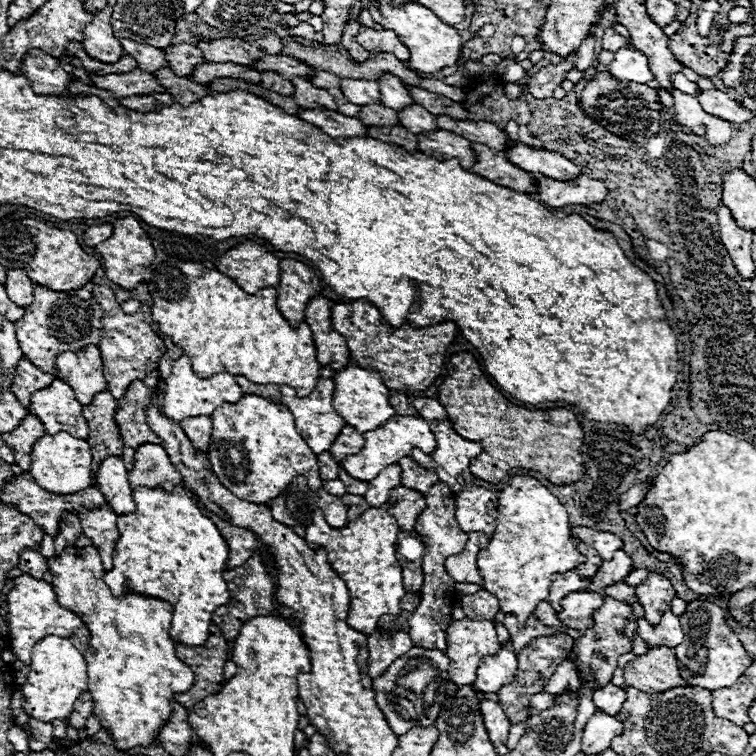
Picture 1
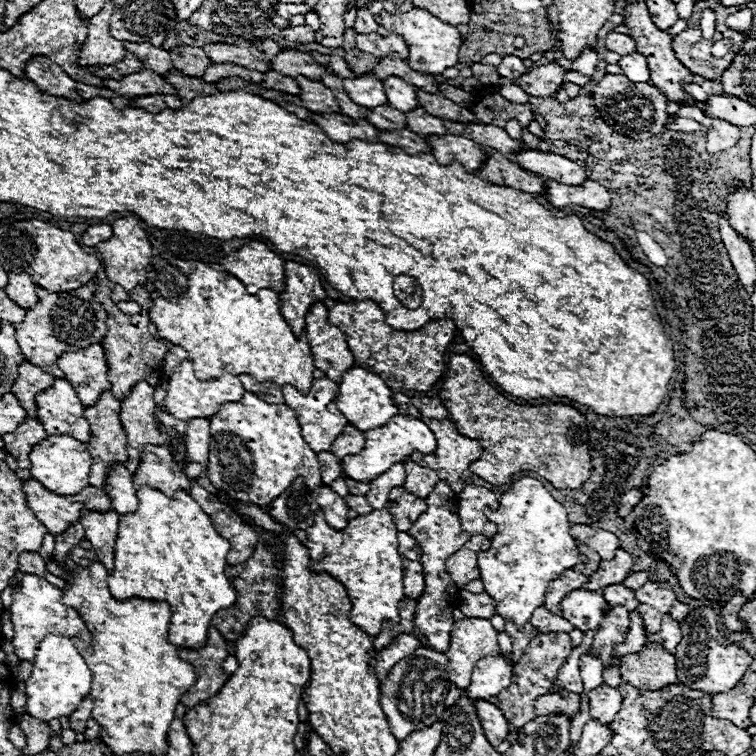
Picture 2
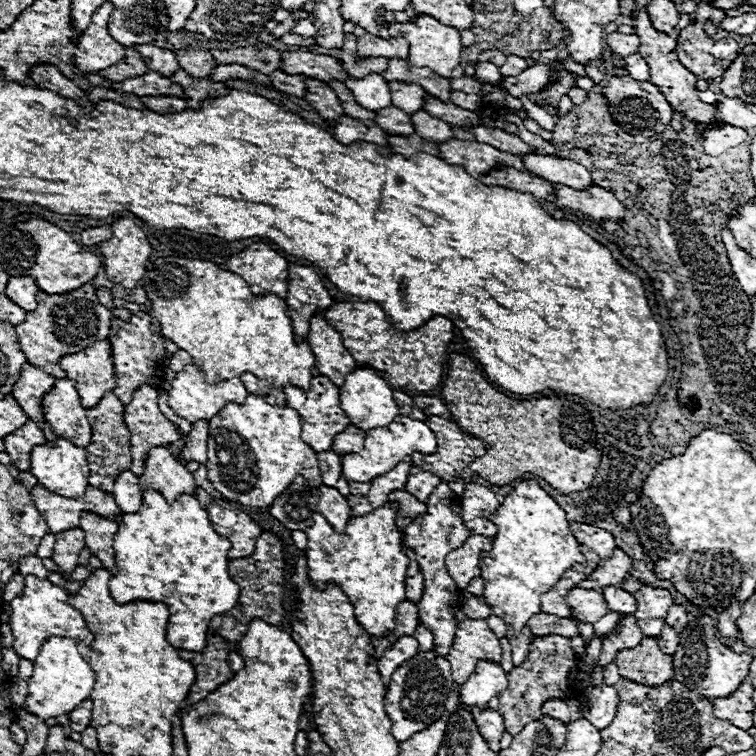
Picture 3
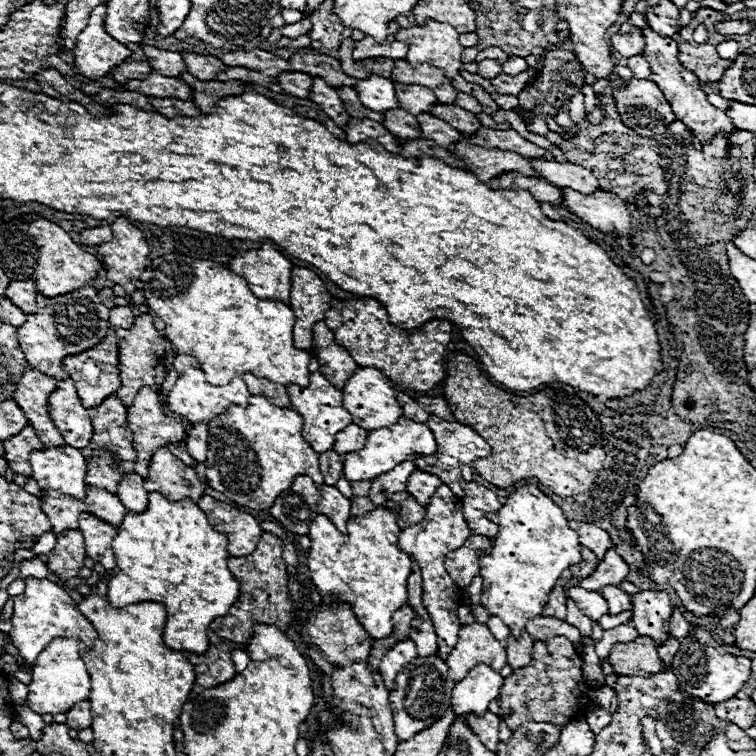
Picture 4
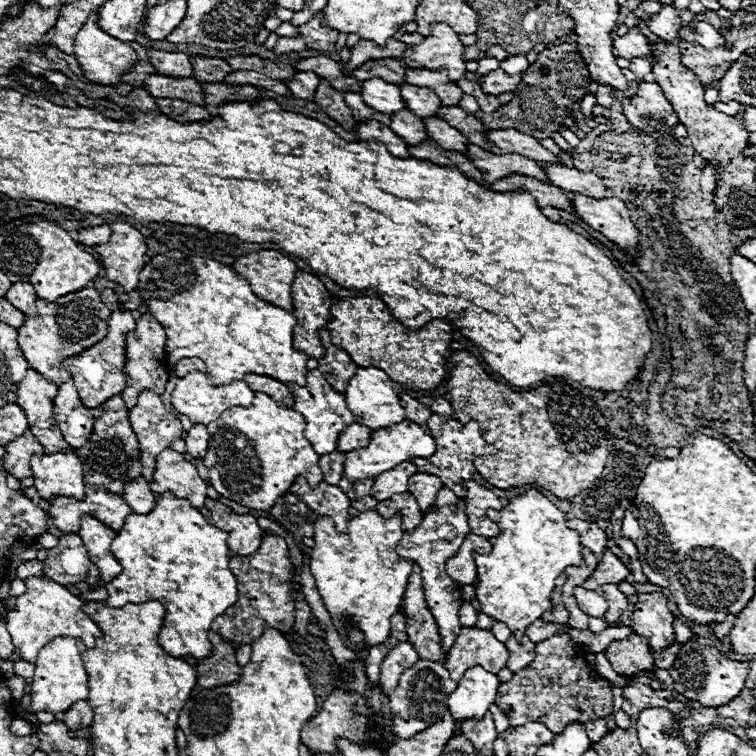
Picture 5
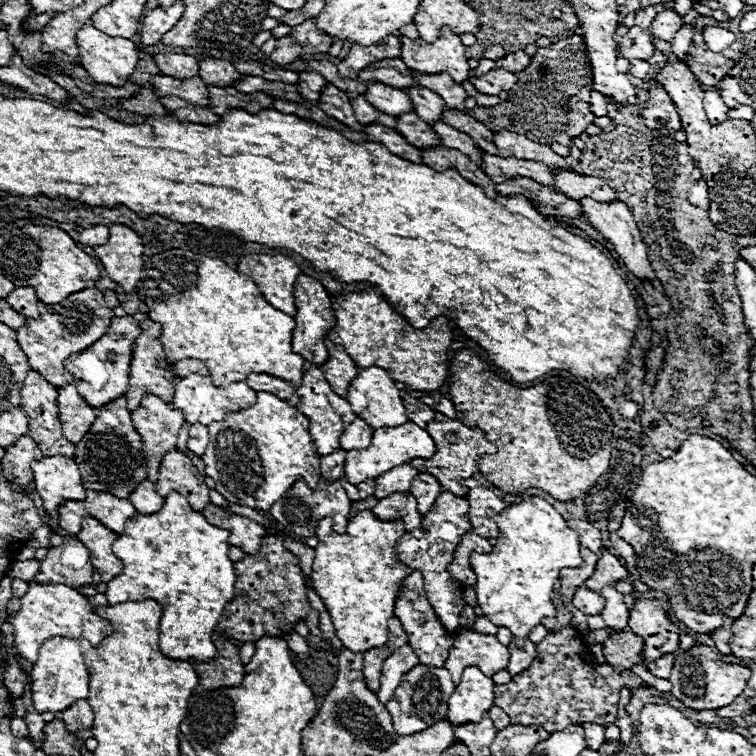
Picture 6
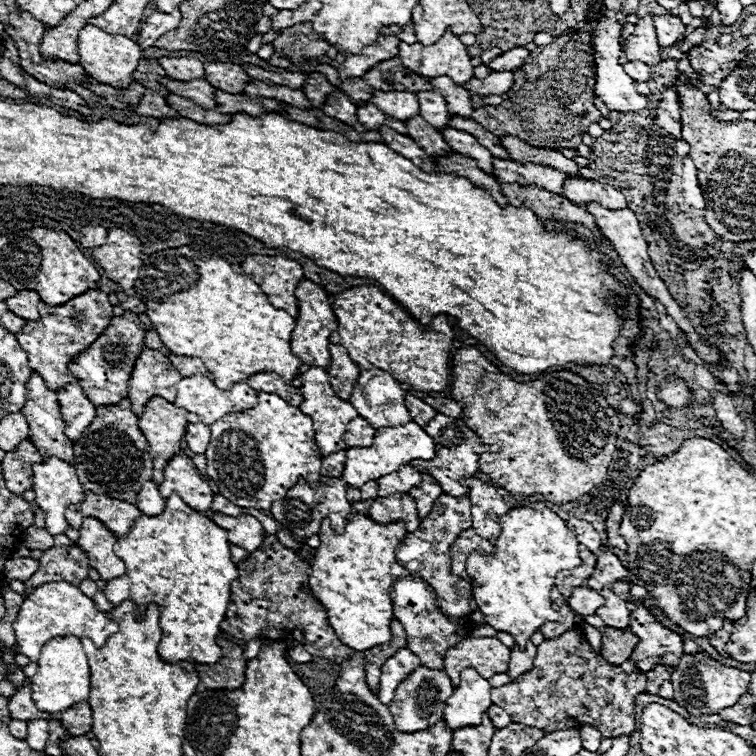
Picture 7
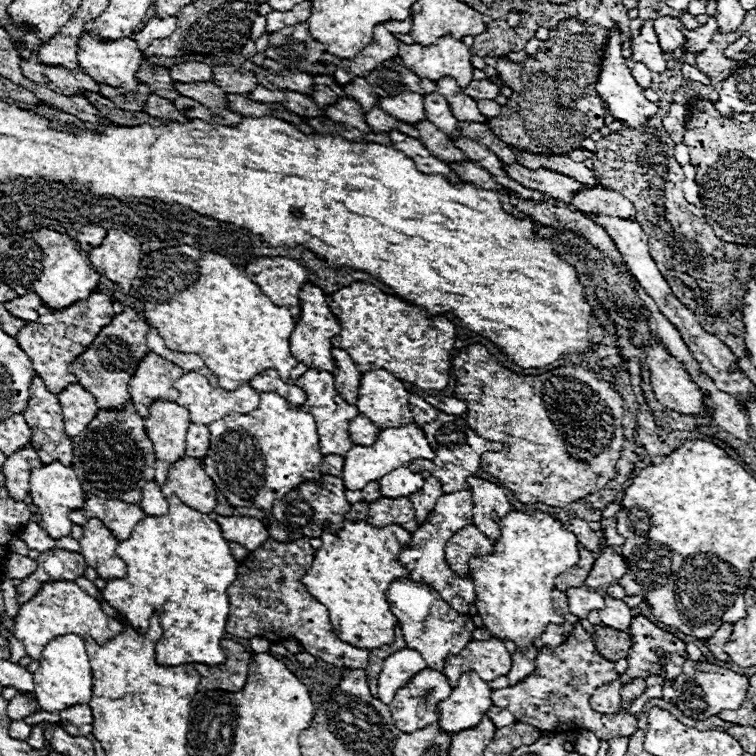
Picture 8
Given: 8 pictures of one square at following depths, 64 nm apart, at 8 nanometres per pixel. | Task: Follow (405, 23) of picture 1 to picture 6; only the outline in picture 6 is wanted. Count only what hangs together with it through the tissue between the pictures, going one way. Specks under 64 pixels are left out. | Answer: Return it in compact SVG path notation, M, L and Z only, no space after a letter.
M448 26L440 30L440 38L432 44L424 40L408 40L402 38L402 52L400 58L410 70L422 72L422 74L440 74L446 72L452 76L454 82L462 84L470 78L470 66L468 58L464 56L464 44L460 42L460 36L454 34Z

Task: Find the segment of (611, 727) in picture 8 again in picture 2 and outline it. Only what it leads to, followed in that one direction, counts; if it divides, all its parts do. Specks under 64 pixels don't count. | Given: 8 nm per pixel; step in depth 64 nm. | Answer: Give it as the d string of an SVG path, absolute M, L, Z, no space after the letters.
M564 632L538 634L532 638L528 648L524 650L524 656L520 658L520 664L514 664L512 668L512 684L498 694L498 708L504 712L510 730L520 730L526 722L536 718L536 710L534 710L536 698L544 694L552 694L552 684L558 676L558 670L570 654L572 654L570 636Z

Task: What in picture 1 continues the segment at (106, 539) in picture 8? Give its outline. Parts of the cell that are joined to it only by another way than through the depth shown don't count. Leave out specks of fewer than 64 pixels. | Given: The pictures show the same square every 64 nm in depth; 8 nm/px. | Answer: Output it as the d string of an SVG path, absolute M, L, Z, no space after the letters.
M102 506L96 510L86 510L82 508L78 512L78 518L82 522L84 536L92 540L92 546L98 550L104 570L112 570L112 554L116 540L120 538L118 534L118 514L110 506Z

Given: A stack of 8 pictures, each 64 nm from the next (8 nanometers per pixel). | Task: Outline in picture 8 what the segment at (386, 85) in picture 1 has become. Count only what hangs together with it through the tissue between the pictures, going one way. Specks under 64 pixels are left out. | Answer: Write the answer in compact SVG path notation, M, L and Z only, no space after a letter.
M442 94L424 96L424 108L426 108L428 120L432 124L436 124L438 128L442 128L442 132L446 132L448 136L460 136L462 134L458 130L458 120L450 112L450 104L446 102L446 98Z

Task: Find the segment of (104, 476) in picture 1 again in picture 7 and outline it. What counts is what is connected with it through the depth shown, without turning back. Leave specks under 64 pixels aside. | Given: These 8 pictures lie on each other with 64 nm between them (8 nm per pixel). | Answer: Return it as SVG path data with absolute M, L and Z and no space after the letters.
M154 482L144 484L144 488L140 488L140 492L138 492L136 506L140 508L142 514L162 514L166 508L166 500L160 496L158 484L154 484Z

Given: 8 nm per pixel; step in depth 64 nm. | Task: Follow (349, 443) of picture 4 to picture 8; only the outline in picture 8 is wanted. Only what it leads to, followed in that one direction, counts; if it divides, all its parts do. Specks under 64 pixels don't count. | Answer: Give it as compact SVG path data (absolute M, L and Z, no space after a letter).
M360 414L360 416L356 416L356 420L352 420L348 432L350 432L350 440L354 444L370 446L370 444L376 442L376 436L378 436L380 428L372 420L368 420L364 414Z

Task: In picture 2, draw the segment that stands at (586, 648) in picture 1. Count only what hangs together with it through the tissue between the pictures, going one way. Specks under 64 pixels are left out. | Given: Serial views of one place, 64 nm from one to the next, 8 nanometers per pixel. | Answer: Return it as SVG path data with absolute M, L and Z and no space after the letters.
M610 608L610 612L604 614L604 620L600 624L598 634L594 636L592 650L600 656L604 666L612 664L612 646L624 642L624 636L628 632L630 620L628 620L628 610L626 608Z

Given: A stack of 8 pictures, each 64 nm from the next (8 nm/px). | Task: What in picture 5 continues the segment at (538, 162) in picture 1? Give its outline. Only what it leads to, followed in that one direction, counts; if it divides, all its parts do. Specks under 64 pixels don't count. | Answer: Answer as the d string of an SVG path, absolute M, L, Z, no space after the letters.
M544 164L546 176L552 184L562 188L564 192L584 194L584 196L596 196L604 198L610 196L610 190L602 184L602 178L598 178L592 172L580 172L576 168L568 168L562 164Z

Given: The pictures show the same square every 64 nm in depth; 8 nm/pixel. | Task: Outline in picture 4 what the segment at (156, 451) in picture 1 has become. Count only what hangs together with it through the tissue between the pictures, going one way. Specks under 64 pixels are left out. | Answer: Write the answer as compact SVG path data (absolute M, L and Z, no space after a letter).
M160 448L158 452L154 452L144 488L148 492L162 492L170 500L190 498L196 500L196 504L204 496L204 484L198 480L196 470L178 460L168 448Z

